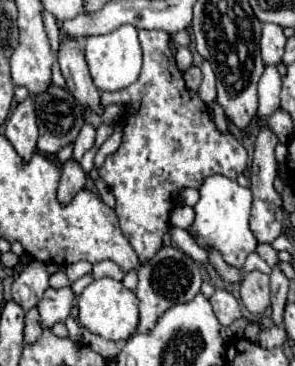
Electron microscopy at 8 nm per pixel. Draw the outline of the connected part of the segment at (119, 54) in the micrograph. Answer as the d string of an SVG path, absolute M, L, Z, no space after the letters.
M122 25L106 35L88 37L84 55L90 67L90 75L100 91L120 91L132 85L142 69L142 49L138 43L138 31L132 25Z

